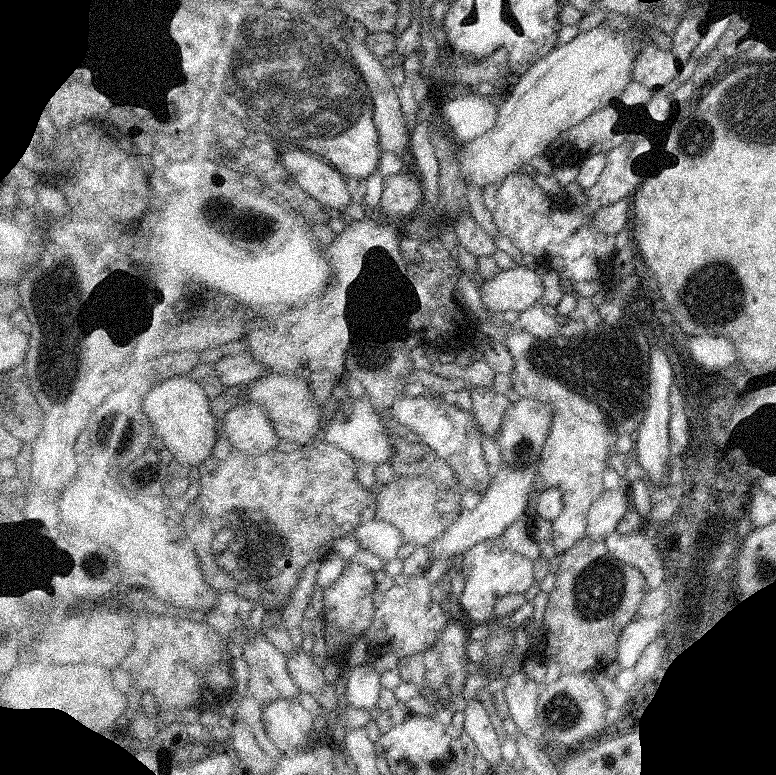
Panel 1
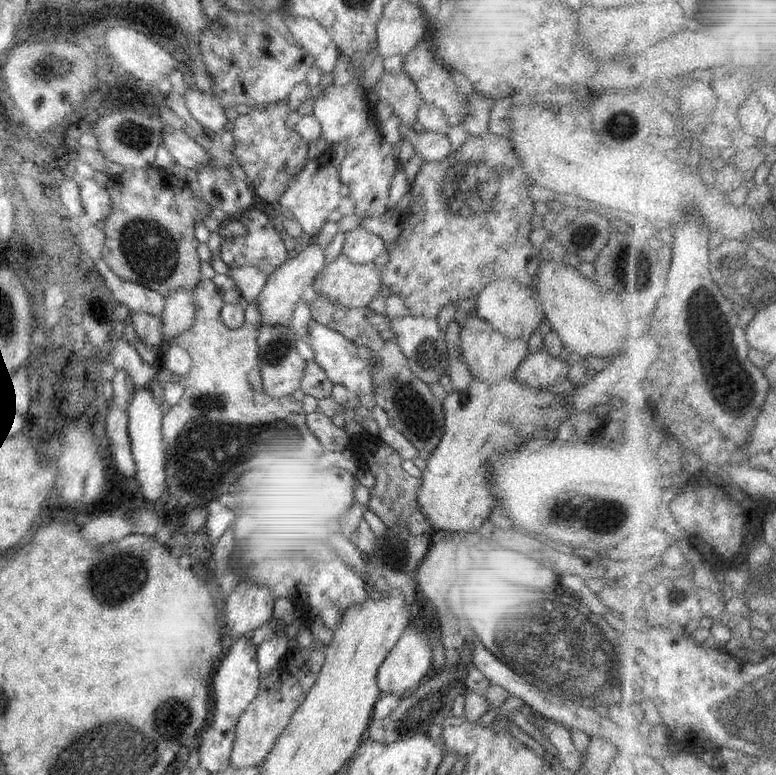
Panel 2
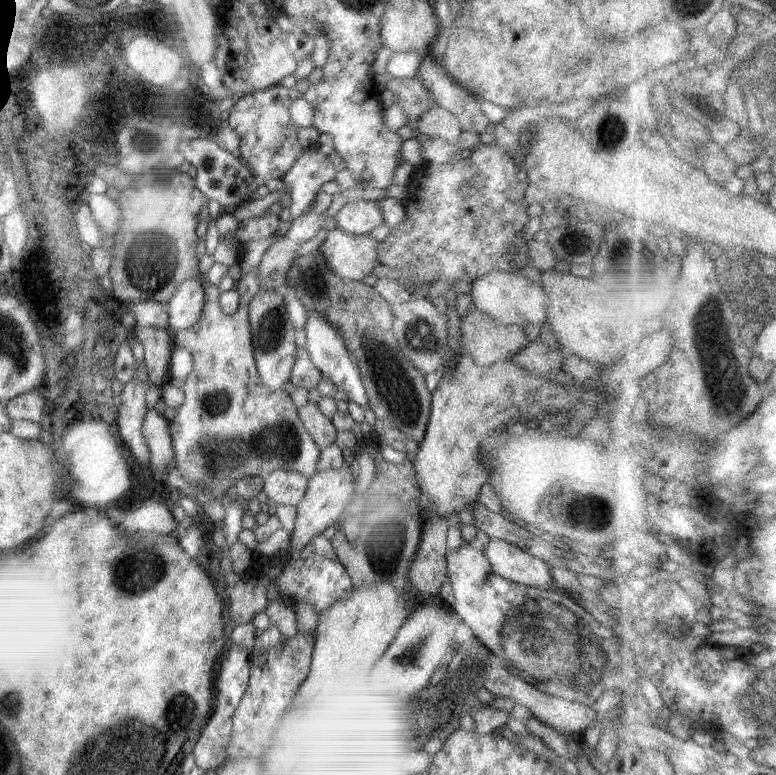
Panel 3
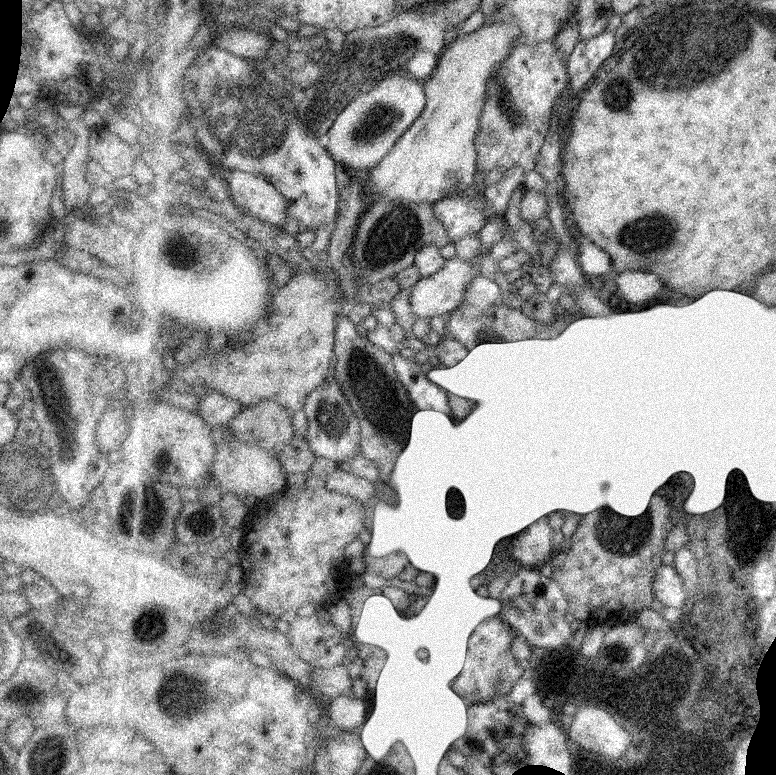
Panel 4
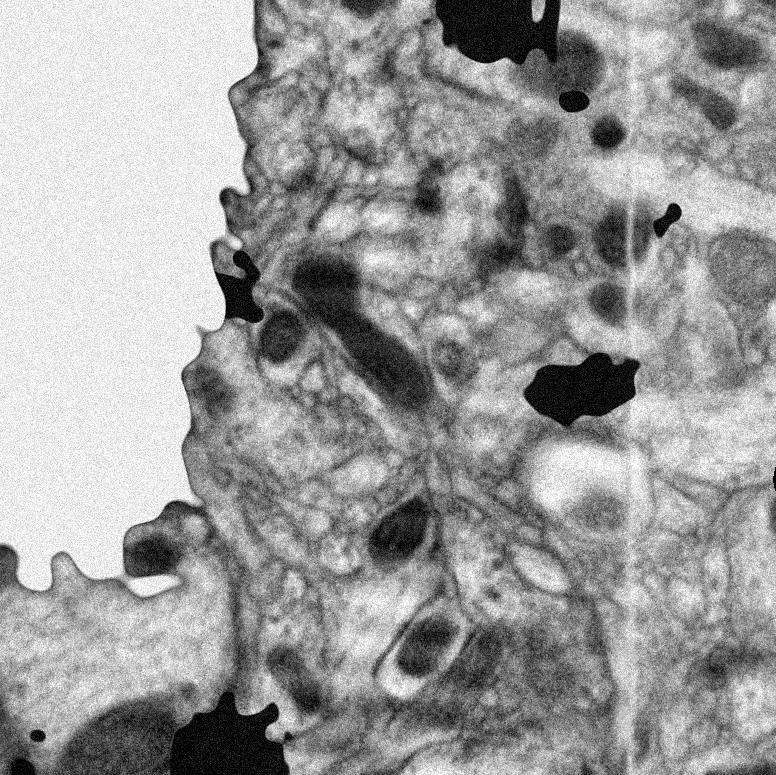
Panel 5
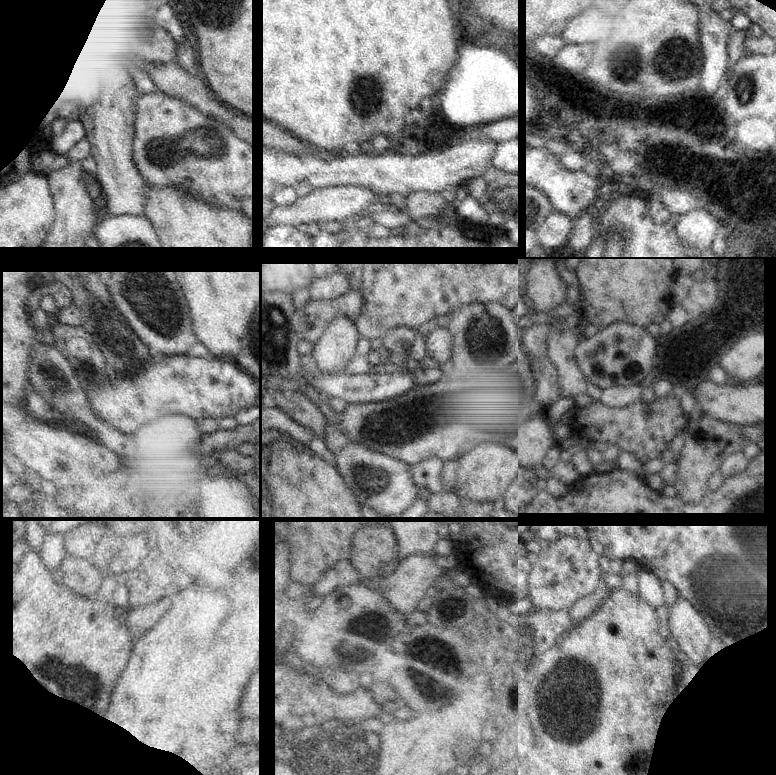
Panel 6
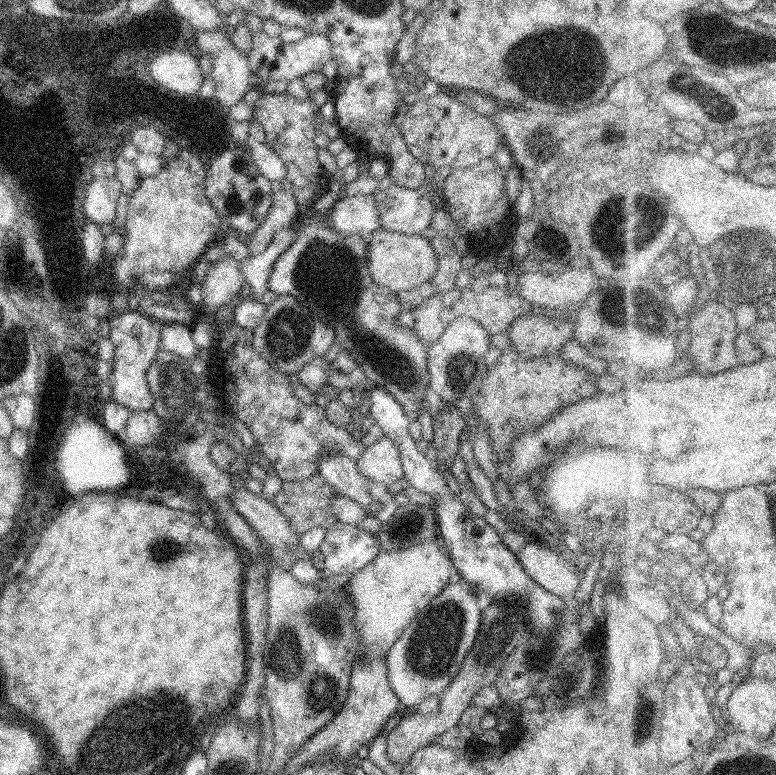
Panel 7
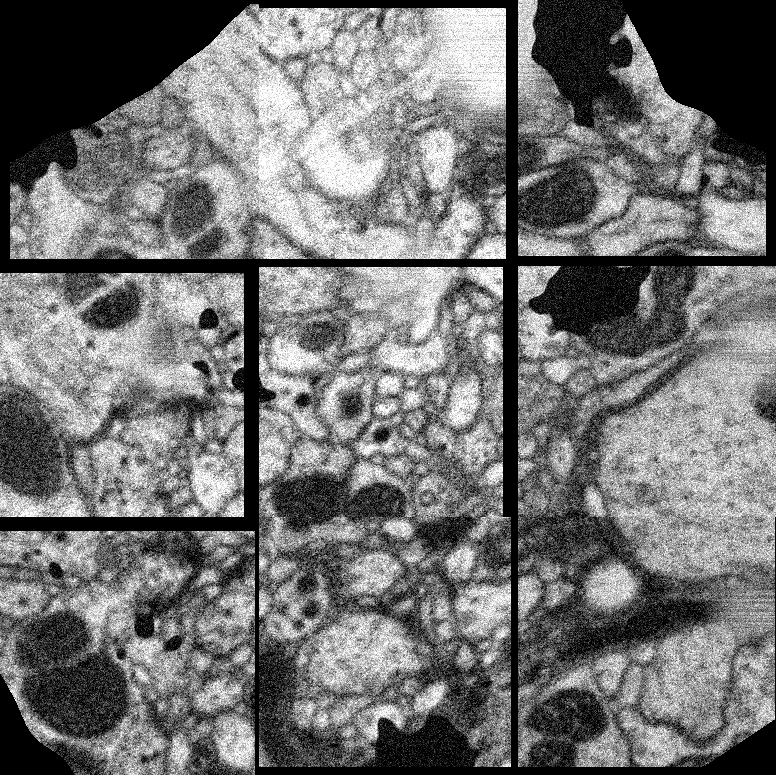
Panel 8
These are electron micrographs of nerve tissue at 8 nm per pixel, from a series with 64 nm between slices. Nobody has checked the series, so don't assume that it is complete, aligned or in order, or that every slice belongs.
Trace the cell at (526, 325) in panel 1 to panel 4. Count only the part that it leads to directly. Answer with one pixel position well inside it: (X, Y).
(483, 292)

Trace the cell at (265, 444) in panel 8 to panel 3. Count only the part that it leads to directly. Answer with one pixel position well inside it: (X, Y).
(353, 256)

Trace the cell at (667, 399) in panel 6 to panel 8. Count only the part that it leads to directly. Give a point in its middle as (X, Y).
(304, 509)

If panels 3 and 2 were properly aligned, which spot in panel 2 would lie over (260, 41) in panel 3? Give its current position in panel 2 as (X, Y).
(267, 54)

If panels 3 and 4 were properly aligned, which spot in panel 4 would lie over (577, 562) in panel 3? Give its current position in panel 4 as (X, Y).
(202, 199)

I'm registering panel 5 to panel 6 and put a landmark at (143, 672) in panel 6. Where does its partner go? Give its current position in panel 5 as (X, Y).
(746, 469)

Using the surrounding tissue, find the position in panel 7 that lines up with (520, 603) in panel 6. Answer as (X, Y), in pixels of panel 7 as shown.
(498, 159)

